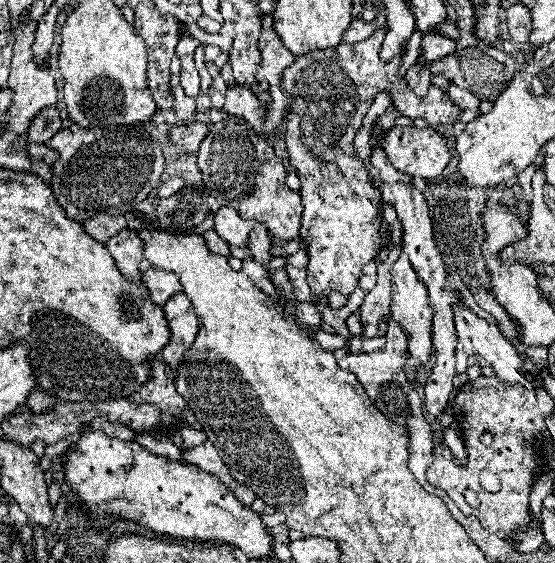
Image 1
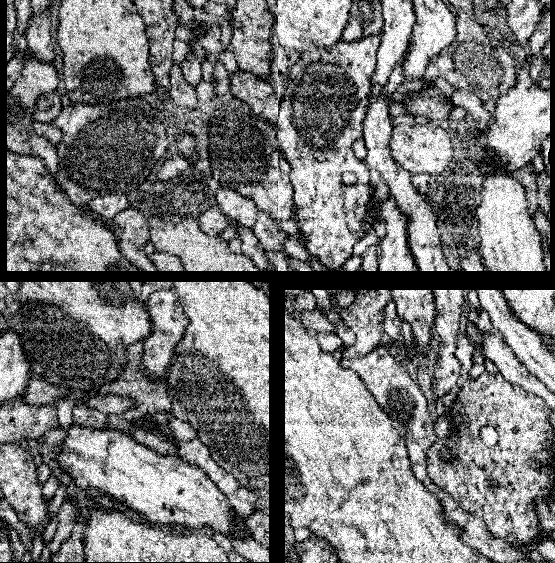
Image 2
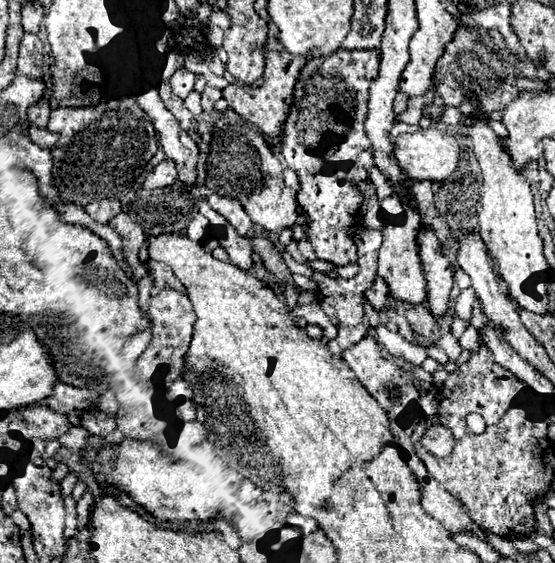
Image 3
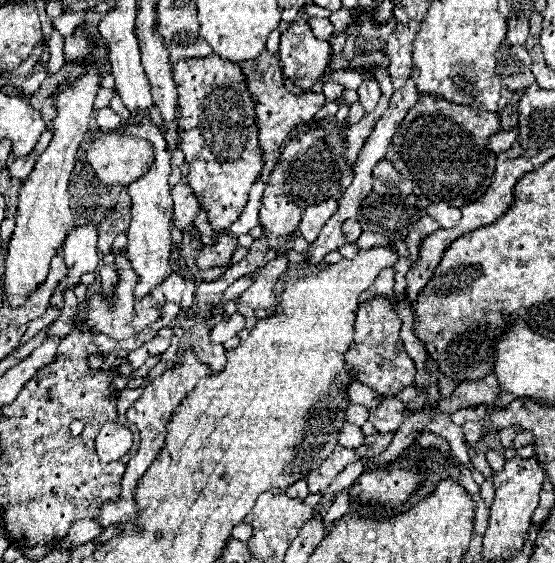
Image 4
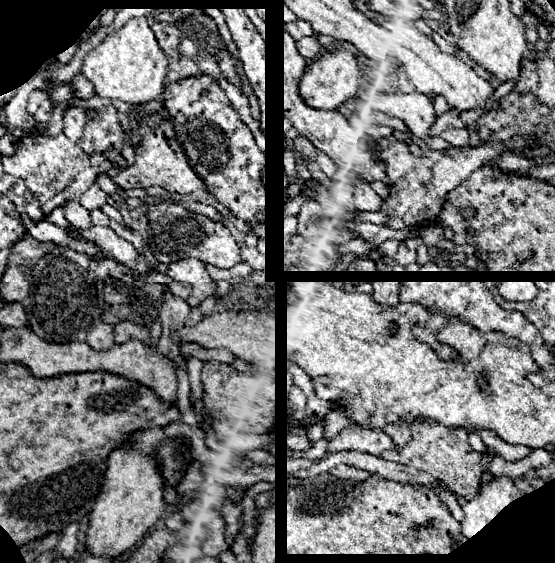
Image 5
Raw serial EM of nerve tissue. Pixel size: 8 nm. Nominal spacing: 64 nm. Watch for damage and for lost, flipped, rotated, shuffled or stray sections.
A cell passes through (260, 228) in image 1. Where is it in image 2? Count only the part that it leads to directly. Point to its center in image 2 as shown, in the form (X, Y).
(267, 231)

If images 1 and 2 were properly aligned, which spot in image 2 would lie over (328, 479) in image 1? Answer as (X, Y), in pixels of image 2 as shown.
(330, 480)

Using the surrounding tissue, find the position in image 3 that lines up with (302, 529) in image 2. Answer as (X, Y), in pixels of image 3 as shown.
(291, 517)

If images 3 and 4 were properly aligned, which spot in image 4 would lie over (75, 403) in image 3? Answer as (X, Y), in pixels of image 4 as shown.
(483, 398)

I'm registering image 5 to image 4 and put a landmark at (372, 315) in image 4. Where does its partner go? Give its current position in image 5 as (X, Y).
(218, 374)

